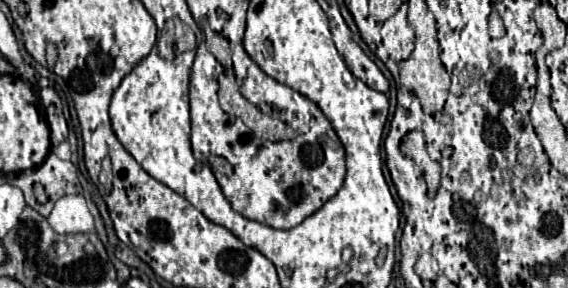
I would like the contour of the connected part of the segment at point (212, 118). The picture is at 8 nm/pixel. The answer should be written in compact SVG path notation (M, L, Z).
M211 82L203 86L203 100L191 102L189 98L191 147L195 156L199 160L205 160L209 168L233 166L233 172L219 176L223 180L219 180L219 186L235 212L249 220L287 230L301 224L307 216L317 212L329 198L339 192L345 178L345 150L333 126L317 104L313 104L311 120L311 100L297 90L281 84L281 94L275 96L277 102L273 100L257 108L261 112L275 114L295 132L295 138L271 142L257 138L241 120L233 120L233 116L227 118L227 112L221 110L219 100L215 98L215 84L213 96L209 92L209 84Z

